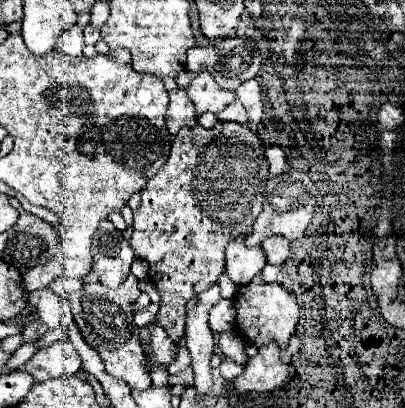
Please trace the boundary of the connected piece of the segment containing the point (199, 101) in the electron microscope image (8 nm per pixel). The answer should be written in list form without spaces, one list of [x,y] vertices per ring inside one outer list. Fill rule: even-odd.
[[[209,72],[197,74],[193,78],[193,82],[189,84],[187,94],[193,100],[197,112],[215,112],[215,114],[219,114],[225,106],[229,106],[237,100],[235,92],[217,86],[217,82],[213,80],[213,76]]]

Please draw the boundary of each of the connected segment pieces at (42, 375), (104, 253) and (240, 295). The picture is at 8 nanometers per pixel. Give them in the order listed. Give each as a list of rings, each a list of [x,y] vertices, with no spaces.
[[[59,338],[47,348],[41,348],[31,360],[25,362],[23,370],[35,376],[39,382],[49,378],[61,378],[61,376],[75,376],[81,368],[79,354],[75,354],[75,348],[71,340]]]
[[[101,222],[93,238],[93,272],[99,274],[101,284],[109,288],[121,286],[129,276],[133,260],[133,248],[123,234],[119,234],[111,222]]]
[[[255,276],[251,284],[237,290],[233,302],[237,310],[237,328],[253,346],[265,346],[269,342],[277,342],[281,348],[287,346],[299,320],[299,304],[289,290],[277,282],[263,282],[261,276]]]

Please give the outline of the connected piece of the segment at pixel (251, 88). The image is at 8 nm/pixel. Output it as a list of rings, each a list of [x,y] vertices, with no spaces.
[[[251,78],[247,82],[243,82],[239,88],[237,88],[237,96],[241,100],[241,104],[245,106],[245,110],[249,112],[249,126],[255,130],[257,124],[261,122],[263,118],[263,112],[265,112],[265,102],[263,102],[263,86],[259,80]]]

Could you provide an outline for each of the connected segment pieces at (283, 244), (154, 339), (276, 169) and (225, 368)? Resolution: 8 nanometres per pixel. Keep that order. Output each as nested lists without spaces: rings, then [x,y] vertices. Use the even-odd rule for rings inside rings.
[[[271,236],[261,246],[267,252],[267,262],[269,264],[283,264],[291,256],[289,240],[283,238],[283,236]]]
[[[151,322],[139,330],[141,342],[149,342],[149,354],[145,352],[145,368],[153,370],[153,366],[167,368],[177,358],[177,344],[171,342],[167,332],[157,324]]]
[[[269,146],[265,150],[265,154],[267,154],[267,160],[269,160],[269,176],[277,176],[279,172],[283,172],[283,166],[287,164],[285,152],[279,146]]]
[[[225,358],[225,360],[223,360],[223,364],[219,366],[221,376],[223,376],[223,378],[227,378],[227,380],[233,380],[235,376],[239,376],[239,374],[243,372],[243,368],[245,368],[245,364],[235,364],[235,362],[233,362],[233,360],[229,360],[229,358]]]

